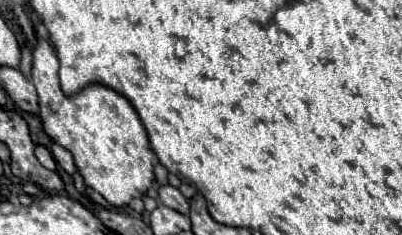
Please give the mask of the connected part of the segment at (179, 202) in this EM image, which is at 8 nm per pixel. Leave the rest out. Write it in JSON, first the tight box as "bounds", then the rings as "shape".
{"bounds":[158,184,188,214],"shape":[[[164,184],[158,188],[158,200],[168,206],[168,208],[174,208],[182,214],[188,214],[188,200],[182,196],[182,192],[170,184]]]}

